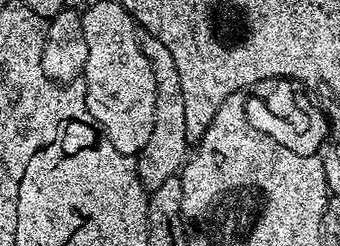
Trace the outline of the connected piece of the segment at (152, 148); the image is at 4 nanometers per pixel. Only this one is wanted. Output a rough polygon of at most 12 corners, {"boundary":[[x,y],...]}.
{"boundary":[[140,36],[156,83],[156,121],[135,157],[145,189],[186,163],[185,105],[170,50]]}

